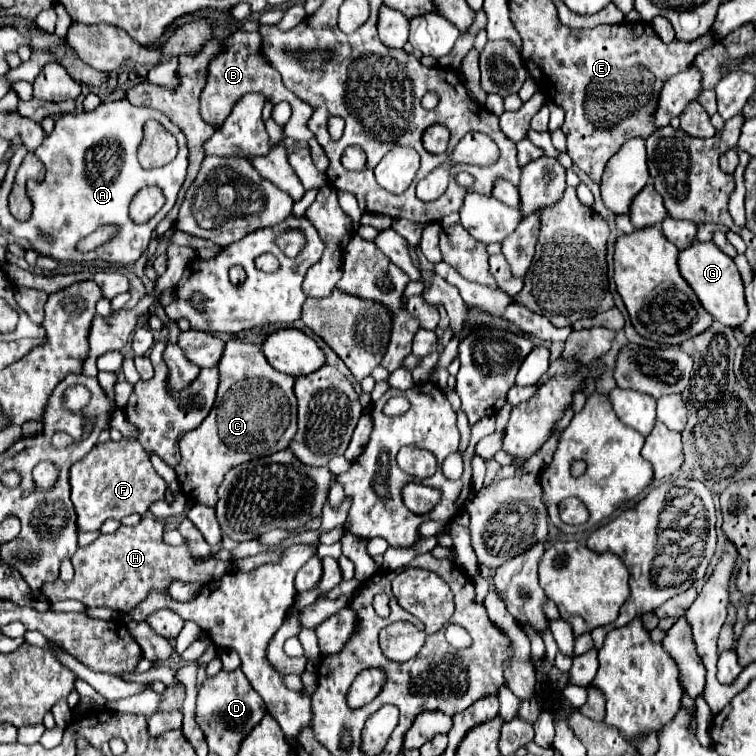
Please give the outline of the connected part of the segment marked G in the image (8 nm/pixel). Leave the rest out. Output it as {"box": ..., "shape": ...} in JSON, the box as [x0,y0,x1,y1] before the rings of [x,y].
{"box":[678,241,748,327],"shape":[[[702,241],[690,243],[686,249],[682,249],[678,253],[678,267],[680,267],[680,275],[692,287],[692,291],[700,299],[702,307],[716,321],[720,321],[728,327],[736,327],[746,319],[748,307],[744,301],[744,287],[742,287],[740,273],[736,269],[734,261],[728,255],[724,255],[714,243],[702,243]]]}

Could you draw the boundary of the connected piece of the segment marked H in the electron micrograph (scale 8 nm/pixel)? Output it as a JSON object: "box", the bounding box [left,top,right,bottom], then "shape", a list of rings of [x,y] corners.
{"box":[40,515,230,613],"shape":[[[146,515],[134,527],[120,527],[112,535],[100,535],[94,543],[74,553],[72,581],[56,579],[52,583],[44,583],[40,587],[40,593],[48,601],[74,599],[84,603],[86,607],[108,607],[116,613],[130,613],[138,607],[138,603],[142,603],[148,597],[150,591],[164,591],[176,579],[184,583],[204,585],[208,581],[220,579],[230,571],[230,563],[224,563],[216,557],[196,561],[194,557],[190,557],[190,551],[186,547],[166,545],[162,533],[162,521],[158,521],[152,515]]]}

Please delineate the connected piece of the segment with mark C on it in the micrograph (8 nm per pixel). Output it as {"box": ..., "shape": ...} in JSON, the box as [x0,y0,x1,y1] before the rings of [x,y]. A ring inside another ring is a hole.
{"box":[174,341,296,507],"shape":[[[228,341],[218,361],[218,371],[220,387],[216,403],[200,427],[180,439],[182,459],[174,467],[182,493],[190,501],[210,507],[216,505],[216,489],[230,467],[286,449],[296,435],[294,379],[276,371],[260,347],[244,341]]]}

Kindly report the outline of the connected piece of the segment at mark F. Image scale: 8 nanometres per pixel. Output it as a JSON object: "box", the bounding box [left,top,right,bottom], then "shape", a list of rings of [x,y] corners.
{"box":[70,439,166,531],"shape":[[[134,439],[96,443],[90,455],[70,467],[70,487],[80,531],[98,531],[106,519],[122,519],[130,513],[144,515],[150,503],[166,493],[164,479],[154,471],[148,453]]]}

